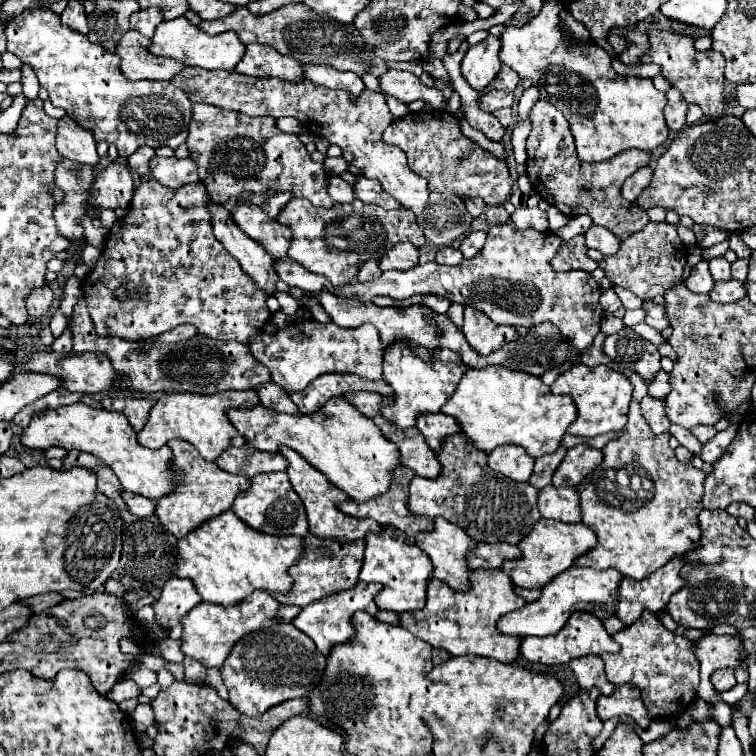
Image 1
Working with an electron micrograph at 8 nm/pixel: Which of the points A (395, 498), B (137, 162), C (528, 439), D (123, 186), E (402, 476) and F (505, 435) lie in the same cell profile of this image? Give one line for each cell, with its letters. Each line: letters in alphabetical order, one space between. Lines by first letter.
A E
B
C F
D

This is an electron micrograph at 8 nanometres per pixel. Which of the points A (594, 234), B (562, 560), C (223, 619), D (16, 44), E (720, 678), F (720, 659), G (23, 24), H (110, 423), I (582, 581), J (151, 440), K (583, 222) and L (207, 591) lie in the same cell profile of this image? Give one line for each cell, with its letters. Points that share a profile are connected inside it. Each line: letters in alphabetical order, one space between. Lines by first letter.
A
B
C
D G
E
F
H
I
J
K
L

